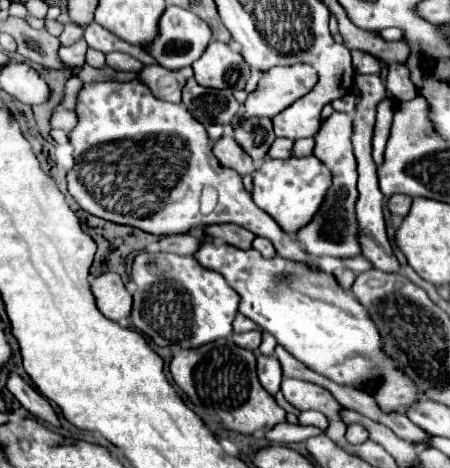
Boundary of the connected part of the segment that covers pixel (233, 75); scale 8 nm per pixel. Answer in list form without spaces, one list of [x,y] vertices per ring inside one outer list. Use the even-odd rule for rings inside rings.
[[[212,41],[204,55],[194,61],[192,69],[194,79],[202,87],[212,89],[244,89],[246,79],[250,77],[246,61],[220,41]]]

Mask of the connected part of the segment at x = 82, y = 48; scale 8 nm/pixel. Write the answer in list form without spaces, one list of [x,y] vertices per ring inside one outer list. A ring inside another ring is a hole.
[[[80,39],[78,43],[74,43],[70,47],[60,47],[58,49],[58,61],[66,67],[76,67],[78,69],[80,65],[84,65],[86,49],[88,49],[88,45],[86,45],[84,39]]]

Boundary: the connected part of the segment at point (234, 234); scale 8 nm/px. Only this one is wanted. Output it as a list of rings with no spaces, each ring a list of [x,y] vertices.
[[[228,223],[228,225],[210,225],[210,227],[206,227],[206,233],[212,239],[222,239],[228,245],[234,245],[238,249],[250,249],[252,241],[256,237],[252,231],[248,231],[248,229],[240,227],[240,225],[234,225],[234,223]]]

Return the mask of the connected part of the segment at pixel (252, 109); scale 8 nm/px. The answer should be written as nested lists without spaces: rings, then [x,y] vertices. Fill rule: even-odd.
[[[306,65],[272,67],[262,73],[258,87],[248,95],[234,121],[242,123],[250,117],[274,117],[284,107],[306,95],[314,87],[316,75]]]

